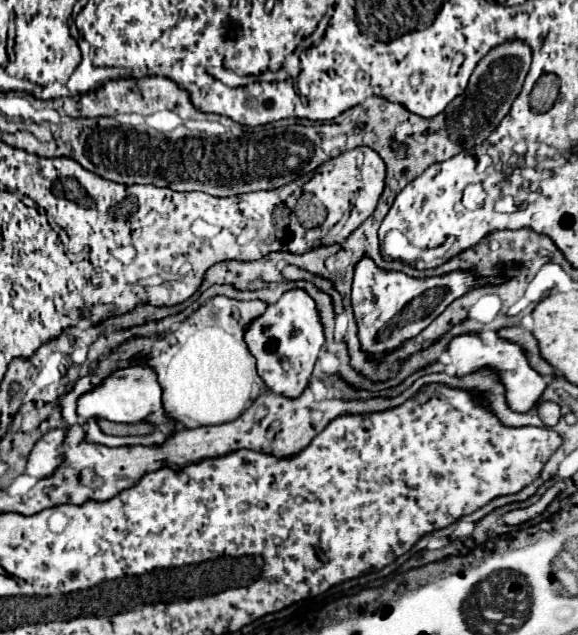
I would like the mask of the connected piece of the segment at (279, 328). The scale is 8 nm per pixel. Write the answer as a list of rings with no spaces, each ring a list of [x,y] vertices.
[[[299,288],[285,292],[279,302],[267,306],[261,318],[251,322],[245,332],[245,342],[257,358],[259,376],[273,392],[283,392],[283,382],[305,382],[305,378],[311,378],[315,360],[325,342],[313,298]]]

